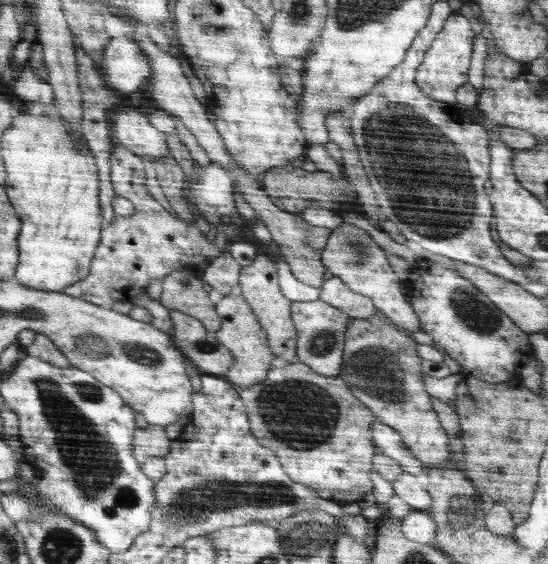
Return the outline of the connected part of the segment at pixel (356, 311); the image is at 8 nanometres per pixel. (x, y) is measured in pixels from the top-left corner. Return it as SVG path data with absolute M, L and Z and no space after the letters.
M338 276L325 280L320 290L319 299L322 302L344 310L346 314L349 314L354 319L367 319L378 313L375 303L372 302L369 296L364 296L364 294L353 291Z

